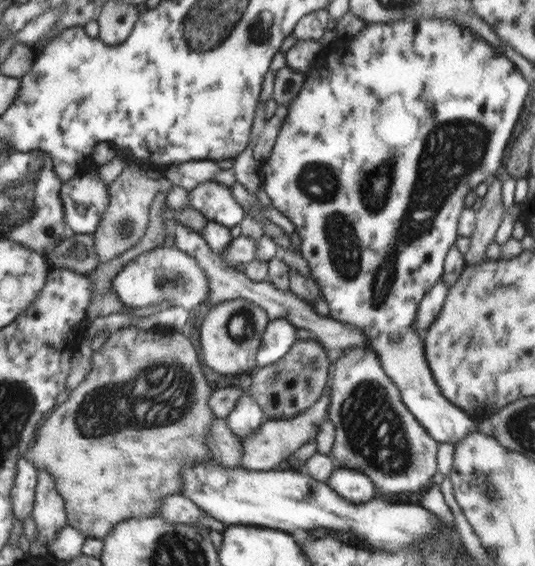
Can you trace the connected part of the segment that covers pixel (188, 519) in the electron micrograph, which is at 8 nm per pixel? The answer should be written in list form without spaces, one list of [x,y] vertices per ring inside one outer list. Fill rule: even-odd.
[[[170,494],[160,501],[160,507],[158,507],[158,514],[156,515],[162,520],[168,520],[174,524],[200,526],[198,519],[202,515],[206,515],[206,512],[202,512],[192,500],[188,500],[188,497],[180,494]]]

